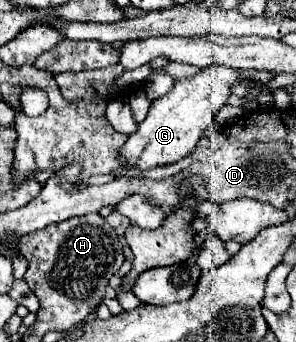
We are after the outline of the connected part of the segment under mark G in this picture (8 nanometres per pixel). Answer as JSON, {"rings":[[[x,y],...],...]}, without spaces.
{"rings":[[[210,66],[200,70],[190,80],[174,82],[172,90],[158,100],[152,102],[150,112],[138,130],[128,138],[122,148],[122,156],[134,170],[150,170],[156,166],[164,166],[176,162],[192,152],[196,142],[200,140],[206,126],[214,120],[218,110],[226,104],[228,96],[232,94],[232,86],[238,84],[238,70]]]}

